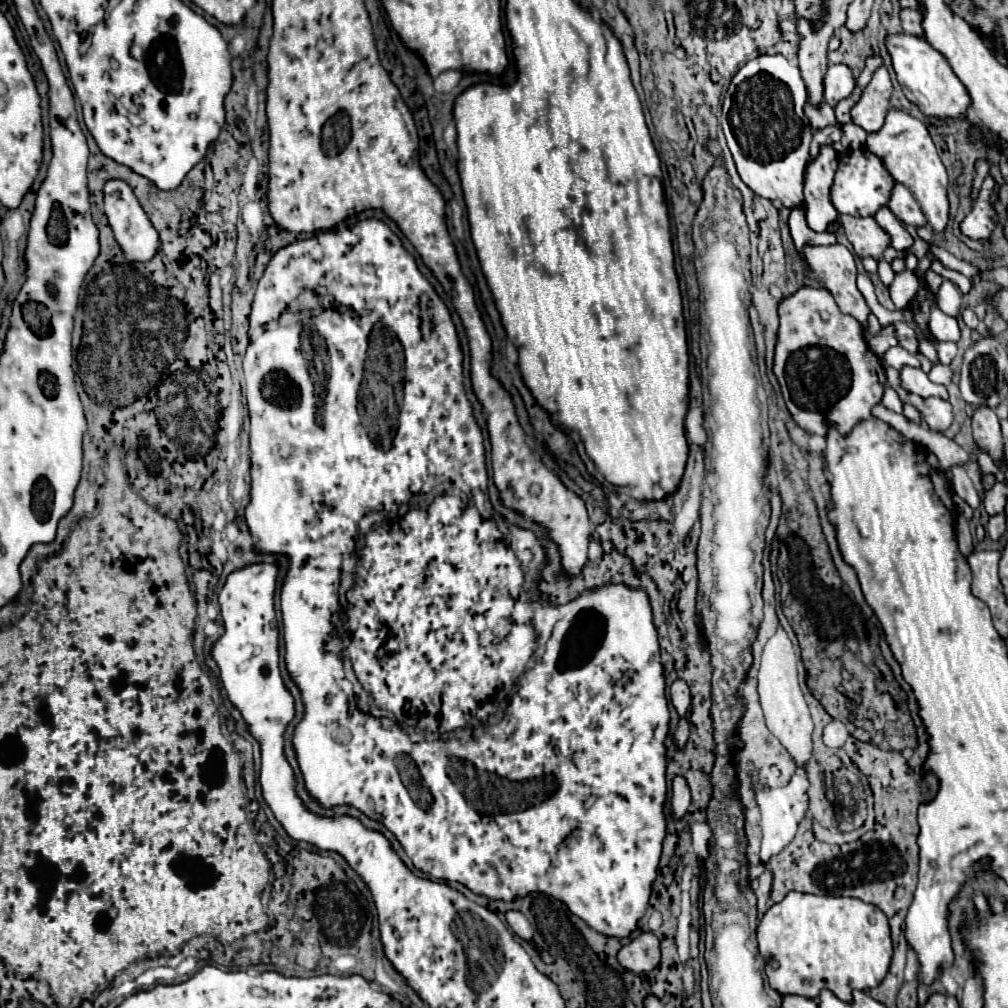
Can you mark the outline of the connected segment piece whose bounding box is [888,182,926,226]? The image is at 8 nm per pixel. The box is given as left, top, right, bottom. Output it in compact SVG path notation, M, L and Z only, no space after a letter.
M898 182L894 184L888 208L896 214L898 220L902 220L910 226L924 226L926 224L926 218L924 218L922 210L918 208L918 202L914 200L914 196L910 196L910 190L904 184L898 184Z

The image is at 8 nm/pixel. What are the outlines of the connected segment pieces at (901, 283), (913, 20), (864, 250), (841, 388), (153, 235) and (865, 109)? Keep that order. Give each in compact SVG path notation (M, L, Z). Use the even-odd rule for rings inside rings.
M904 270L904 272L896 274L896 278L888 286L888 290L890 290L890 298L892 298L892 302L896 304L898 310L904 310L910 304L910 300L918 292L918 286L920 284L918 284L918 278L914 276L914 272Z
M904 8L900 12L900 20L902 20L904 32L914 34L914 36L924 36L924 30L922 30L922 12L920 10Z
M840 216L840 224L846 232L848 242L854 246L854 252L864 258L872 256L874 260L882 258L882 252L890 244L888 234L874 222L874 218L854 218Z
M802 286L796 294L778 304L778 340L774 350L774 374L786 378L782 386L784 402L794 422L824 436L828 426L836 426L844 436L860 420L870 418L872 406L882 400L886 374L878 356L864 340L864 328L854 316L838 312L826 288Z
M108 180L106 182L106 186L104 186L104 210L106 210L108 222L110 222L112 230L114 230L114 236L116 236L120 248L124 250L124 254L126 254L126 258L130 262L150 260L158 252L158 248L160 248L158 232L154 230L152 222L144 214L144 210L138 204L132 188L126 182L122 182L122 180Z
M880 66L870 84L862 90L860 100L854 104L852 108L852 124L864 128L868 134L870 132L878 132L884 124L886 112L890 108L888 100L892 94L892 84L890 84L890 76L888 70L884 66Z

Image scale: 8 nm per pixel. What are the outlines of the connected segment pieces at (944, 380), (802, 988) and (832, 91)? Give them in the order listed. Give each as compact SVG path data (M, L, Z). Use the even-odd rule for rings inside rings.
M934 364L928 376L932 382L942 384L942 386L948 386L952 382L952 370L950 370L950 366L944 366L944 364Z
M790 892L784 900L774 904L760 920L756 930L760 956L766 962L766 976L770 988L786 994L798 994L806 998L816 998L822 988L834 992L840 1000L850 1002L852 990L864 990L878 986L890 966L892 940L890 928L884 912L874 904L866 904L858 898L844 896L814 896L802 892Z
M846 64L828 66L824 76L824 100L830 106L836 106L840 100L850 96L854 88L856 88L856 80Z

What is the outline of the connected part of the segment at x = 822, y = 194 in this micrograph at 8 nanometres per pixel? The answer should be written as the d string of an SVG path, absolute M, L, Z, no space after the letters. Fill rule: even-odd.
M830 144L822 146L818 156L808 164L804 174L806 220L814 232L824 232L826 226L838 218L830 202L830 186L838 168L838 157Z

